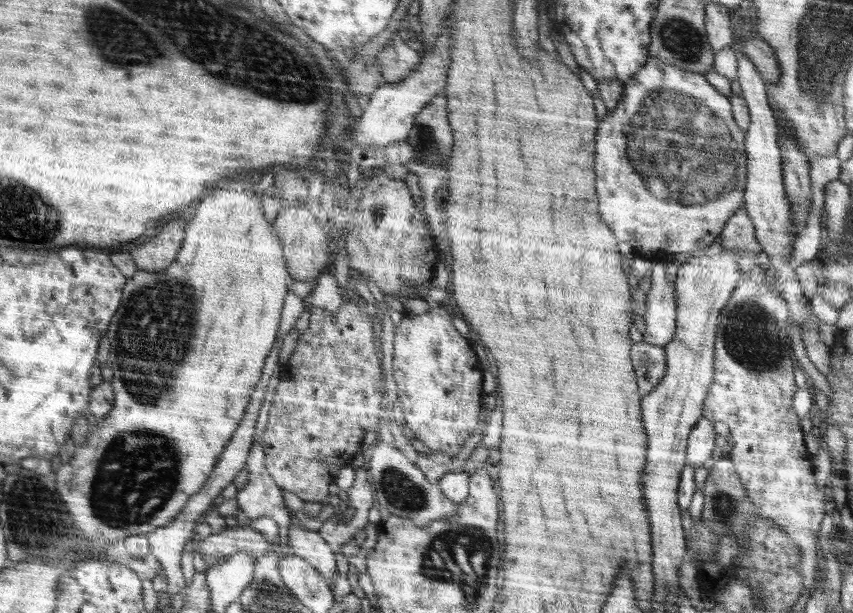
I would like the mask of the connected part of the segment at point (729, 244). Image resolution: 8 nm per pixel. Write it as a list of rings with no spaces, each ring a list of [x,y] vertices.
[[[744,205],[734,212],[728,222],[725,222],[718,239],[721,241],[722,248],[735,250],[742,257],[756,255],[763,251],[762,245],[756,240],[753,222],[750,221]]]

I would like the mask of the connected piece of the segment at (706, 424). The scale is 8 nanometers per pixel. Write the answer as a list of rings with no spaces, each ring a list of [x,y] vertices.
[[[703,416],[690,431],[686,460],[694,470],[704,464],[708,458],[715,456],[715,436],[717,434],[714,431],[714,424],[715,422],[710,422],[708,417]]]

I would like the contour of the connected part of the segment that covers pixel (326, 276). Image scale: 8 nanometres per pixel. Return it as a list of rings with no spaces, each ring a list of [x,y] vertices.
[[[331,270],[319,275],[317,278],[317,285],[313,288],[310,298],[306,297],[306,308],[310,312],[313,308],[322,307],[324,310],[336,312],[344,301],[357,301],[357,292],[352,293],[349,287],[346,290],[338,287],[336,277]]]

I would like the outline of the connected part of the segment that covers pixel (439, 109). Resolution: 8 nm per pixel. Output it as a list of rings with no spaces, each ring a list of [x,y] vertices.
[[[445,93],[432,98],[414,119],[406,142],[415,151],[415,162],[435,166],[444,162],[448,166],[454,146],[454,132],[449,125]]]

